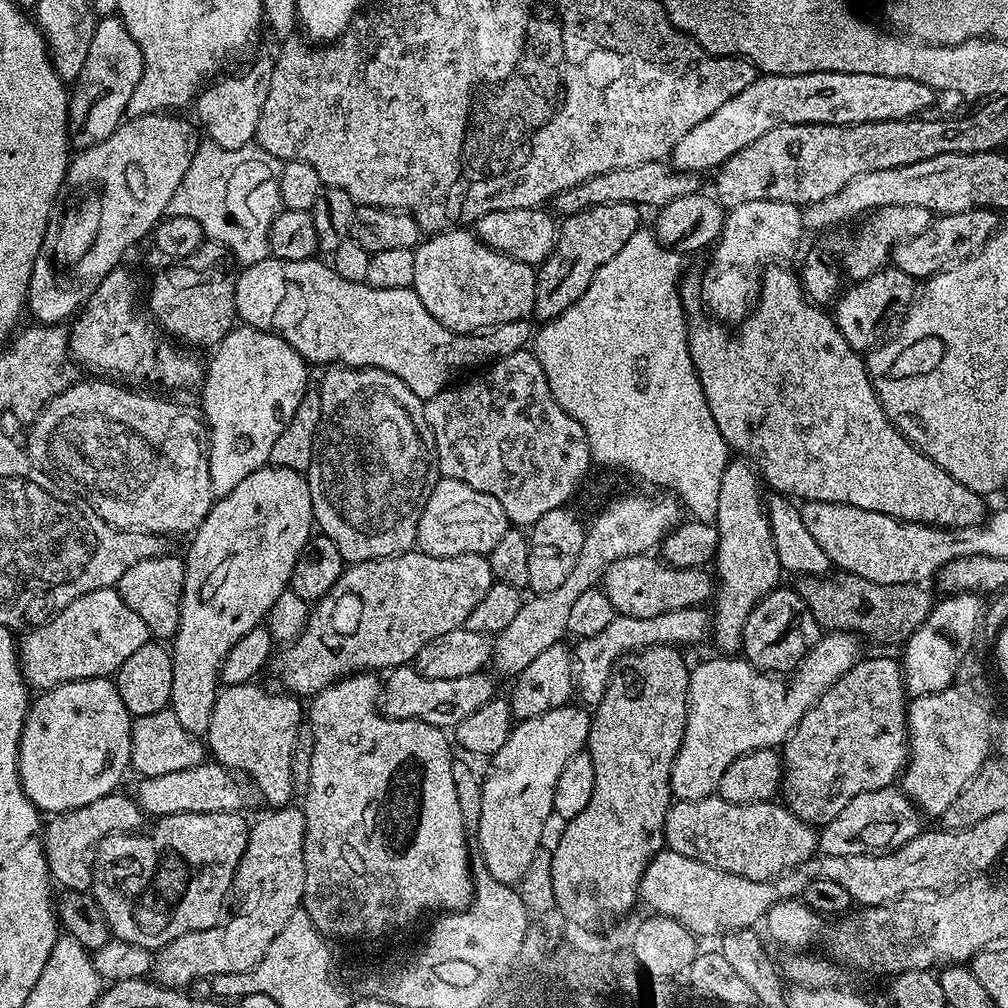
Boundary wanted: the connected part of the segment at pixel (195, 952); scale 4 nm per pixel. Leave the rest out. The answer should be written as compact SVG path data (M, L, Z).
M273 807L257 824L251 825L240 872L252 873L244 880L248 893L240 904L240 913L233 920L225 919L201 932L182 934L182 938L174 938L174 942L159 949L154 960L155 983L184 990L195 980L207 981L218 974L249 972L263 958L270 942L278 938L282 926L290 922L290 914L301 907L304 899L306 818L303 807L292 807Z

